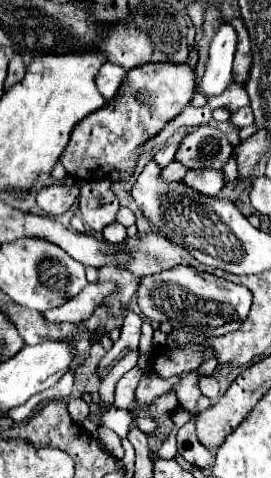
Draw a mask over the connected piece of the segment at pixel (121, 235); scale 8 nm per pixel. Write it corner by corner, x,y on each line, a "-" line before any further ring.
112,222
102,230
102,236
110,244
122,244
126,240
126,228
120,222

